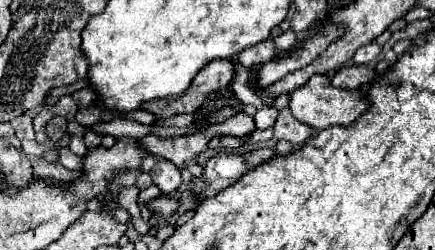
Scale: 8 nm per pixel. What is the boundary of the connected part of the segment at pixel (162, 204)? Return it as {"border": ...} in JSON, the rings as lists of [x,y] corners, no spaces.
{"border":[[[158,197],[158,199],[152,199],[152,201],[150,201],[150,207],[152,207],[156,213],[162,213],[164,217],[170,217],[170,215],[176,211],[178,201],[168,199],[168,197]]]}

